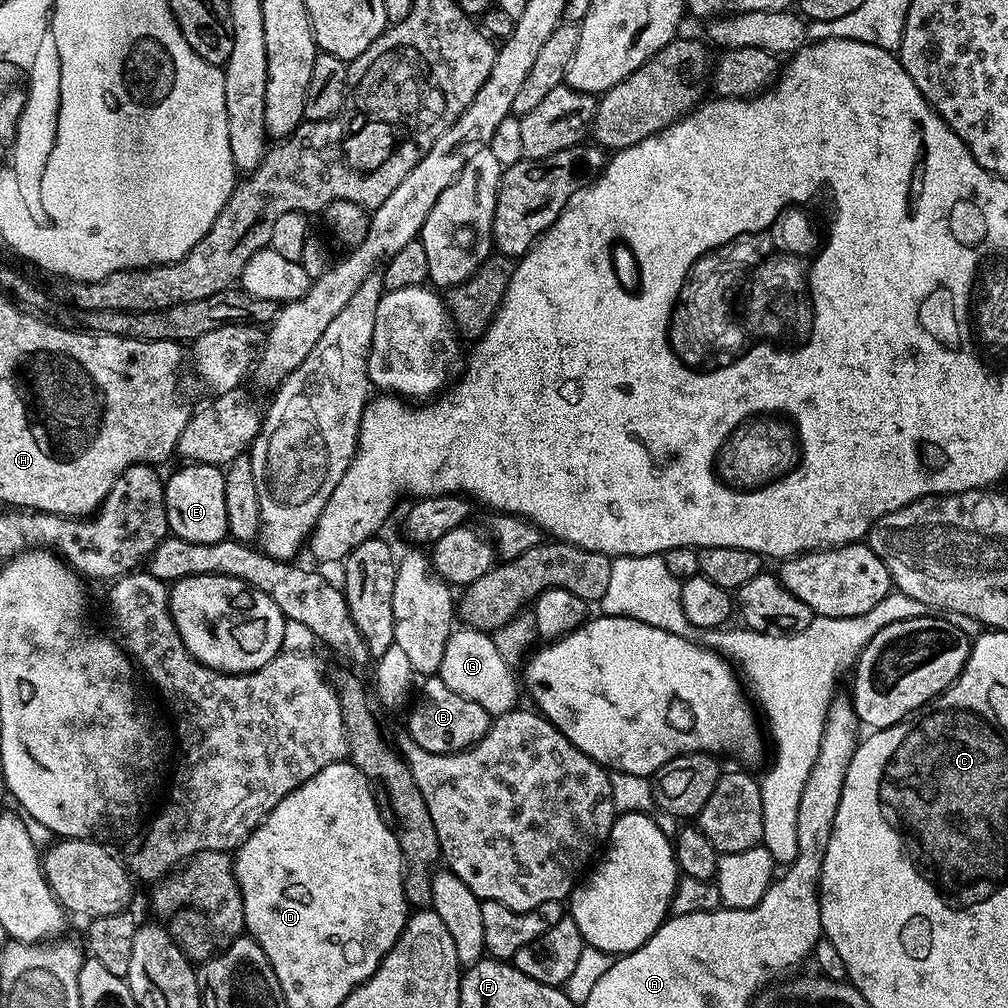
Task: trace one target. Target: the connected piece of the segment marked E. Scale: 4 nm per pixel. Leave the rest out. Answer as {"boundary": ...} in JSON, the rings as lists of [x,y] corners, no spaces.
{"boundary":[[[189,463],[188,468],[167,477],[164,485],[164,505],[171,535],[186,542],[213,544],[228,536],[224,472],[214,464]]]}

